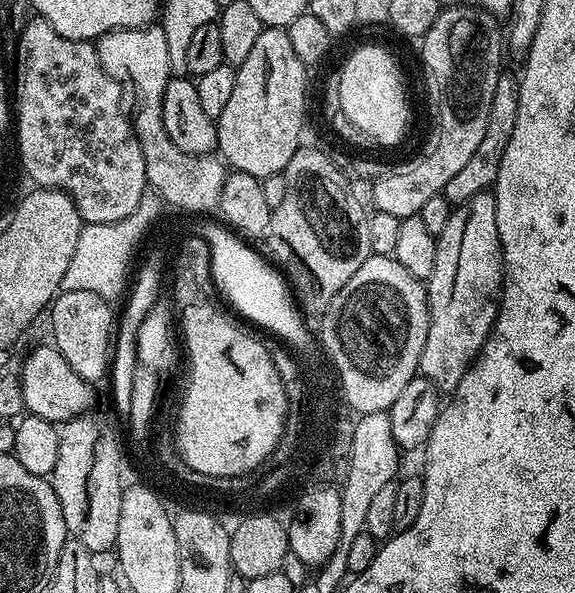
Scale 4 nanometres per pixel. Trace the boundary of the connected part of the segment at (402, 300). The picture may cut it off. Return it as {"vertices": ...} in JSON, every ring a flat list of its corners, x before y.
{"vertices":[[372,254,364,261,362,268,358,268,358,272,346,280,346,288,342,288,342,292,330,300,330,308,319,322,319,345,343,379,345,403,357,415,391,410,394,400,398,400,398,392,402,392,402,388,417,377,420,368,422,348,428,335,428,292,425,283,410,276,410,272,398,264,395,256,387,258]]}

